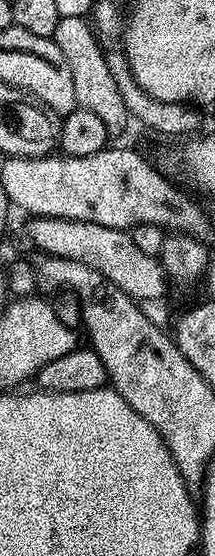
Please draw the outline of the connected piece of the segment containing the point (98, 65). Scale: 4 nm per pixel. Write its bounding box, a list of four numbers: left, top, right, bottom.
[52,16,131,138]

